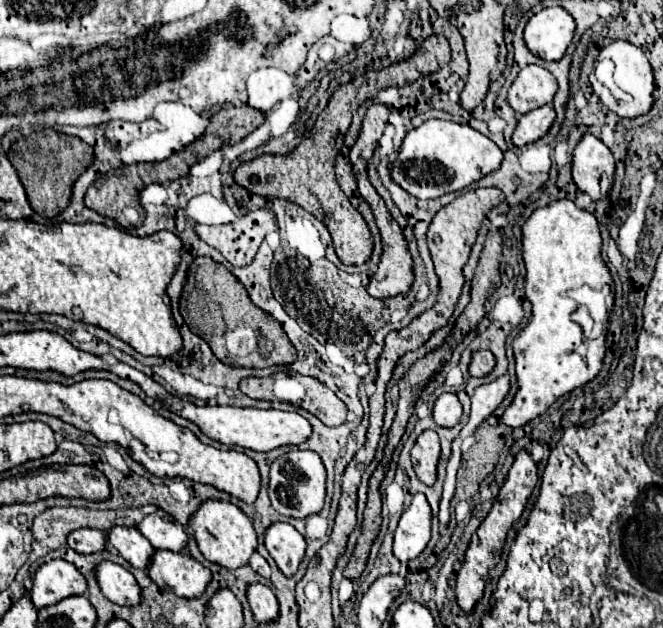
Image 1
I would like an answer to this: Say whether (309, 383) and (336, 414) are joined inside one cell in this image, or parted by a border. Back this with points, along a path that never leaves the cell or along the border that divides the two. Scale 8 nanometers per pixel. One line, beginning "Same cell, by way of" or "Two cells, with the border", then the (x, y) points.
Same cell, by way of (322, 399)

